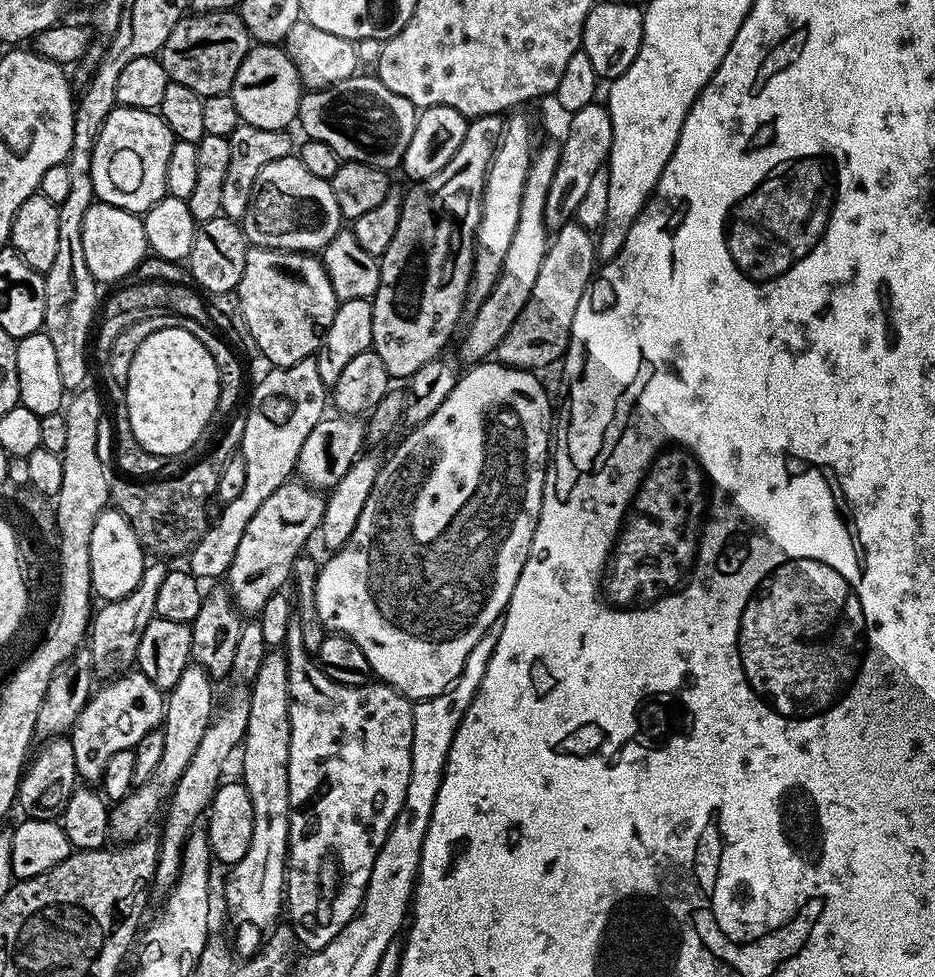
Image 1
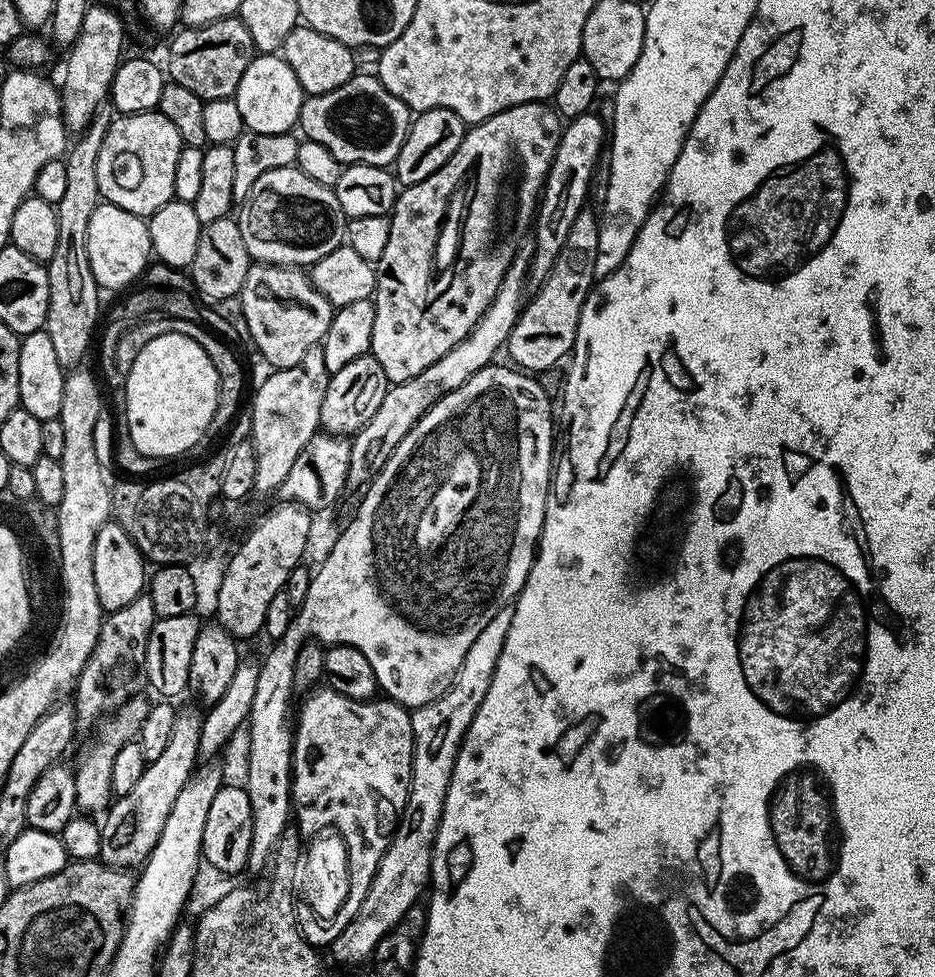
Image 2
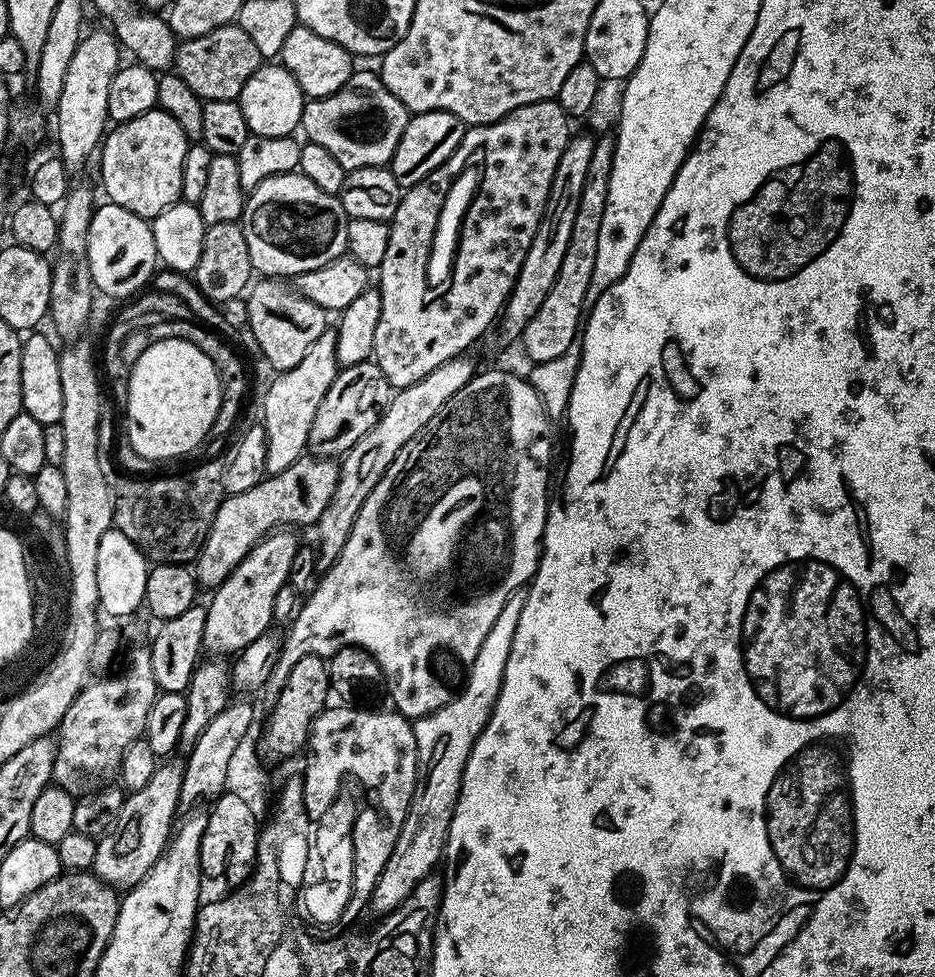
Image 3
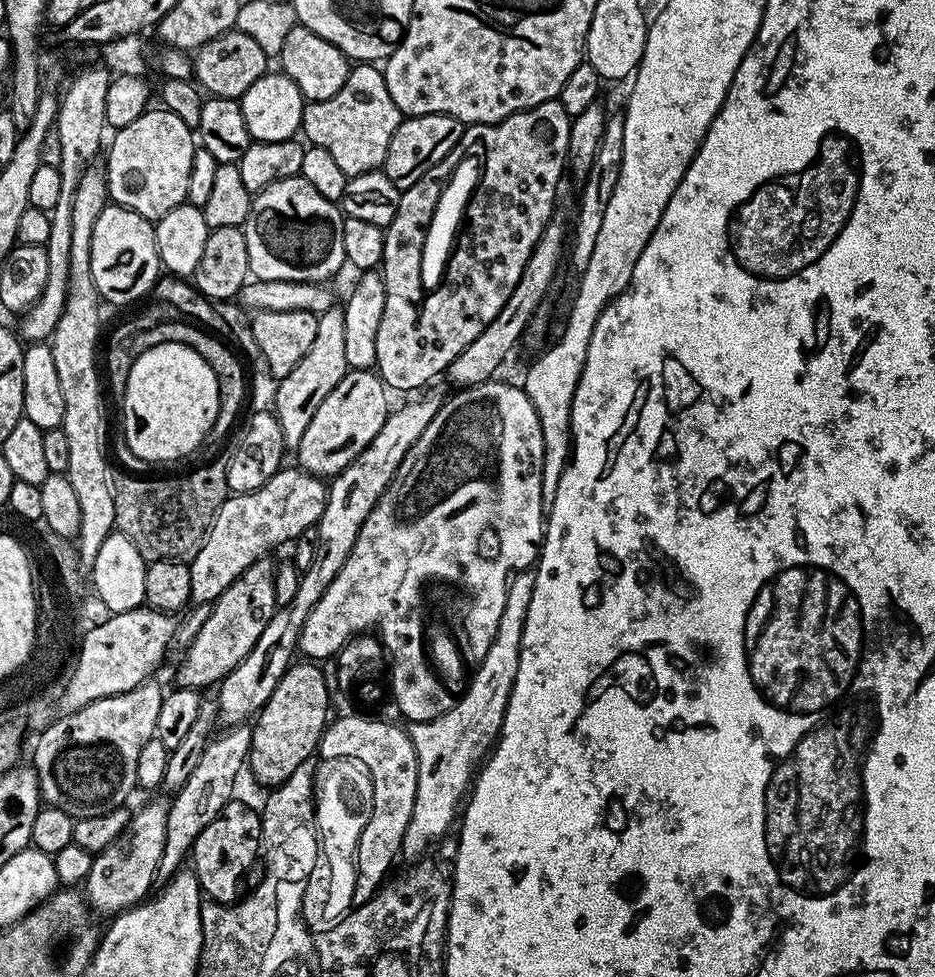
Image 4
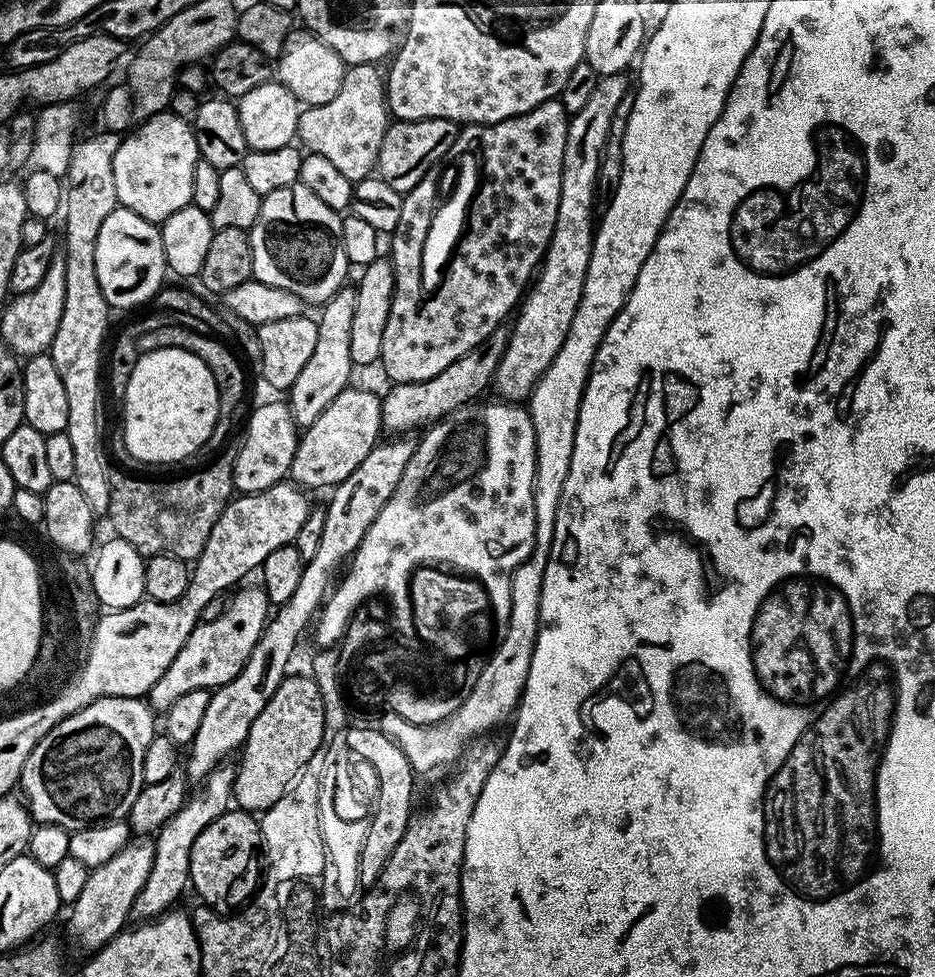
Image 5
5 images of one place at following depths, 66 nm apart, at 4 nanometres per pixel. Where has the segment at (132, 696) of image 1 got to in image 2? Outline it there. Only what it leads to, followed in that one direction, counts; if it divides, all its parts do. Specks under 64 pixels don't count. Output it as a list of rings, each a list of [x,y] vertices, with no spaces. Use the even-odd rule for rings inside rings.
[[[129,698],[119,705],[111,714],[105,715],[91,731],[92,737],[80,748],[80,761],[74,764],[76,773],[76,806],[81,813],[103,813],[111,805],[114,797],[110,770],[114,766],[114,754],[122,750],[122,746],[133,743],[137,739],[142,722],[150,707],[149,701]]]

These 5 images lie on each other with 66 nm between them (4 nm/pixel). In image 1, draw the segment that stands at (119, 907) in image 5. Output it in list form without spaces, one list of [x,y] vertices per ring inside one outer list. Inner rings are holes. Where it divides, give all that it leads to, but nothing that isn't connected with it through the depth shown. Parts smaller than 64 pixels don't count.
[[[192,662],[182,670],[177,684],[167,693],[162,721],[164,733],[162,759],[158,762],[150,780],[145,784],[133,787],[128,797],[119,801],[111,809],[108,830],[113,841],[127,842],[136,839],[137,836],[145,835],[149,831],[148,823],[151,822],[152,816],[161,815],[166,797],[182,778],[186,766],[190,766],[190,758],[194,758],[194,750],[198,750],[198,742],[202,742],[202,734],[206,734],[212,721],[214,715],[212,684],[214,684],[213,677]]]

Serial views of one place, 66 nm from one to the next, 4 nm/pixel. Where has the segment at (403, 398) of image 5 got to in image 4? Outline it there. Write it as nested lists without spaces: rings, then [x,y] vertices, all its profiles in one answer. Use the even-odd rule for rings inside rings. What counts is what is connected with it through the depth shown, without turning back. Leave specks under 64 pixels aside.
[[[568,178],[558,182],[556,205],[550,222],[546,222],[546,230],[542,230],[542,238],[538,238],[538,246],[534,246],[530,262],[526,262],[526,270],[522,270],[522,278],[518,278],[518,286],[514,286],[514,294],[506,298],[506,306],[498,310],[494,322],[490,322],[490,326],[486,326],[486,330],[482,330],[478,338],[474,338],[474,342],[470,342],[470,346],[466,346],[466,350],[458,354],[458,358],[448,363],[446,376],[456,383],[457,389],[470,388],[474,384],[484,384],[487,380],[493,379],[499,373],[496,371],[503,366],[508,352],[514,351],[524,332],[526,336],[529,331],[533,317],[538,314],[539,307],[556,280],[560,262],[562,264],[566,258],[566,245],[570,240],[570,221],[574,216],[574,186],[572,190],[571,182],[573,183]]]

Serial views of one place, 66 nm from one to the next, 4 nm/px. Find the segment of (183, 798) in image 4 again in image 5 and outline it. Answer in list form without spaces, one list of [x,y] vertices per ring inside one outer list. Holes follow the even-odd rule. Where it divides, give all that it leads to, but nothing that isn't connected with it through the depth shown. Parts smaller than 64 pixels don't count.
[[[221,764],[205,780],[199,781],[189,791],[178,814],[171,816],[155,833],[154,862],[150,866],[150,878],[146,878],[146,886],[142,886],[142,890],[138,890],[138,898],[134,898],[131,914],[133,921],[147,922],[163,916],[184,891],[189,891],[190,850],[194,842],[198,842],[198,834],[202,834],[202,830],[206,830],[206,826],[210,826],[210,822],[217,820],[223,812],[229,811],[234,800],[232,784],[236,780],[236,768],[230,764]]]

